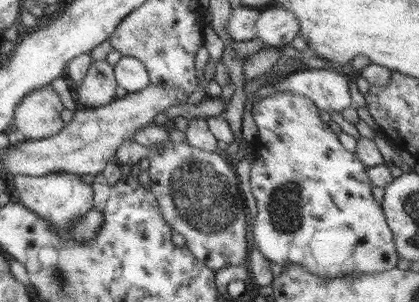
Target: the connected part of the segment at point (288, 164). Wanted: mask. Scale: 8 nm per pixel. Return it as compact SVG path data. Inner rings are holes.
M274 90L271 96L253 104L248 121L254 148L250 185L257 202L257 221L250 229L254 245L268 261L282 266L302 264L311 274L322 278L352 272L383 272L397 266L395 237L381 205L371 193L374 184L368 177L368 168L353 152L345 150L307 96Z

